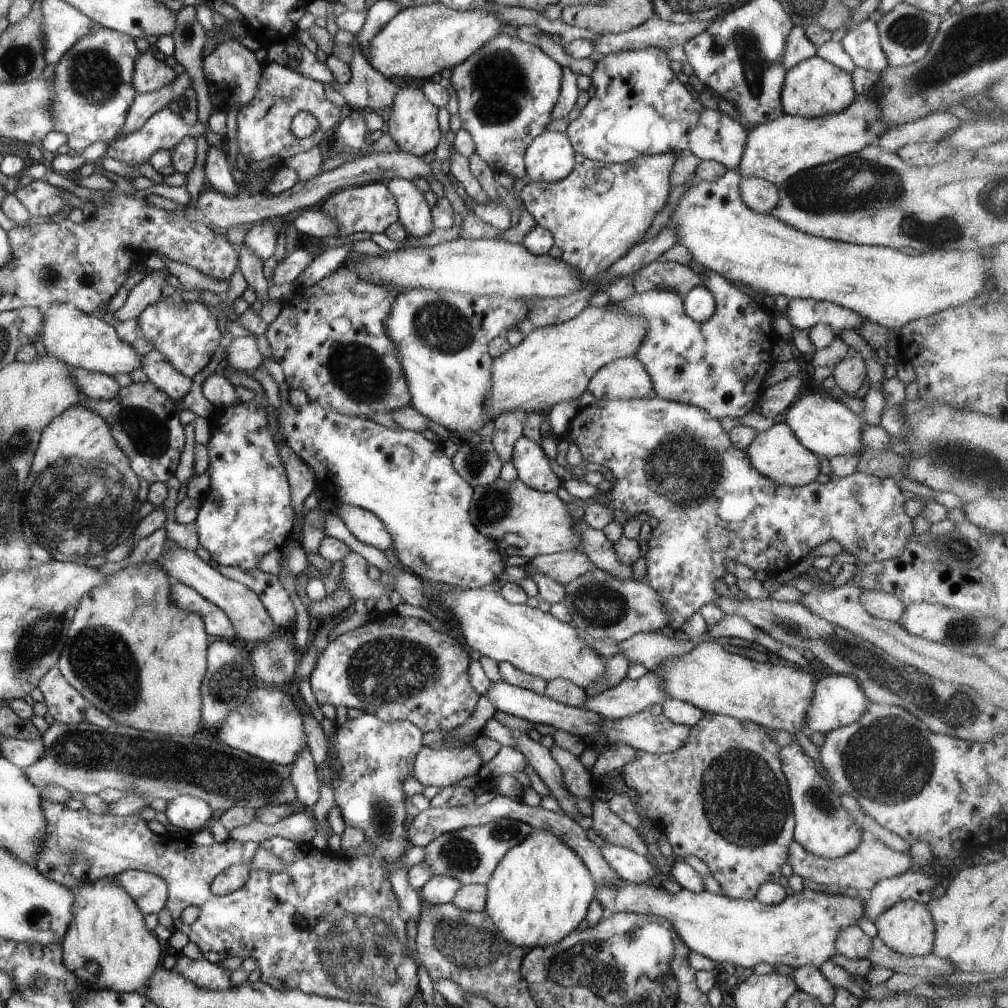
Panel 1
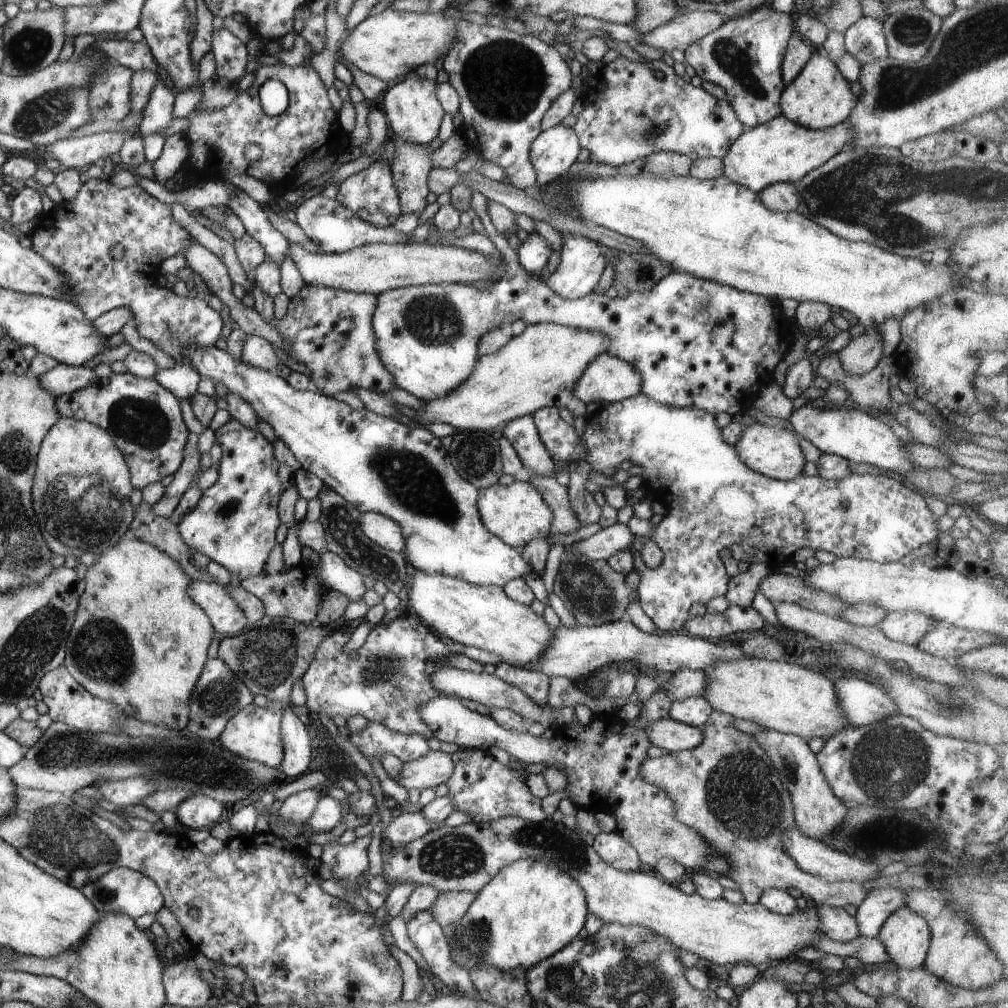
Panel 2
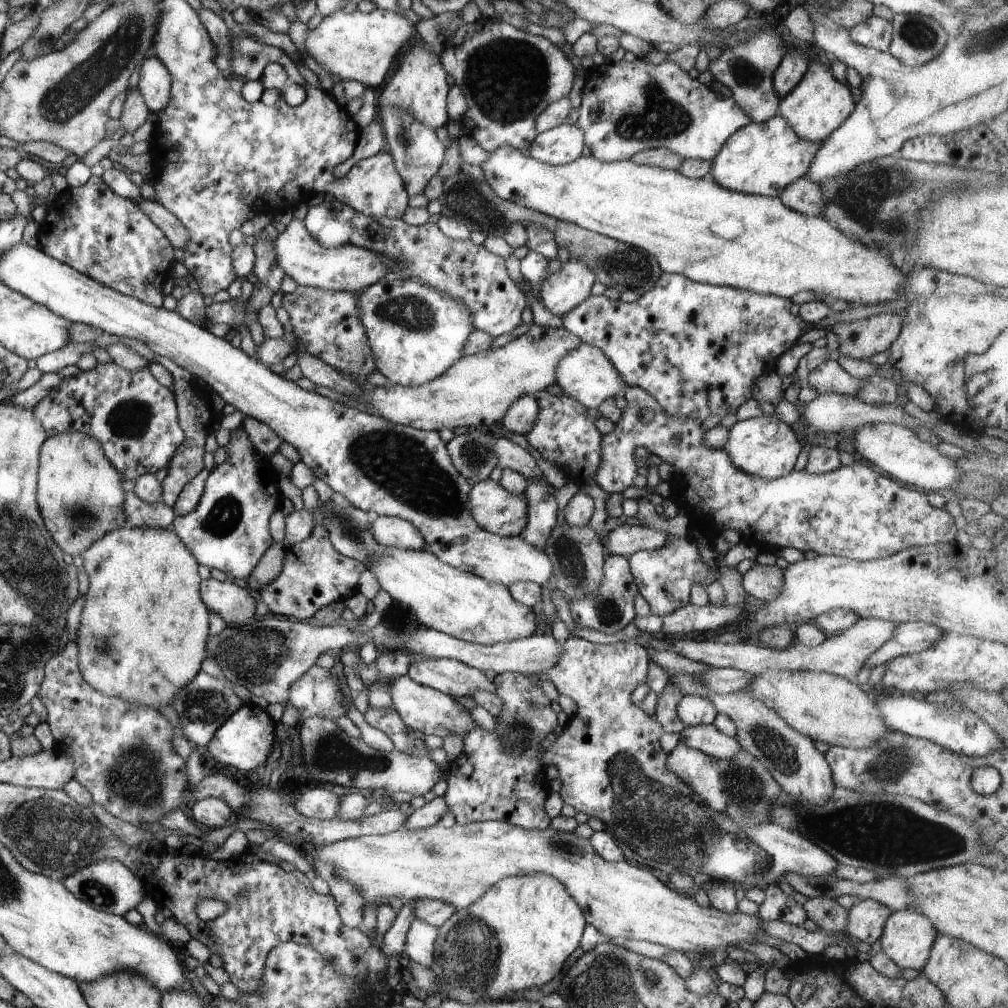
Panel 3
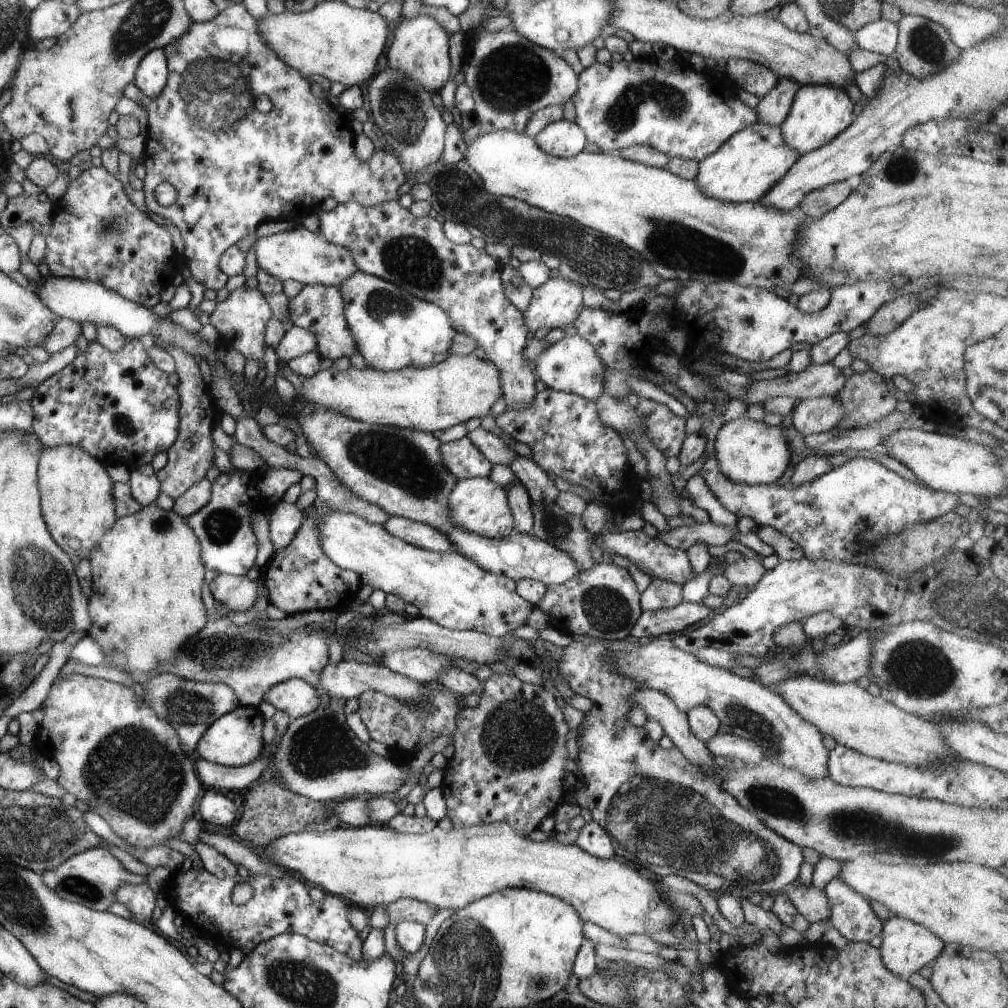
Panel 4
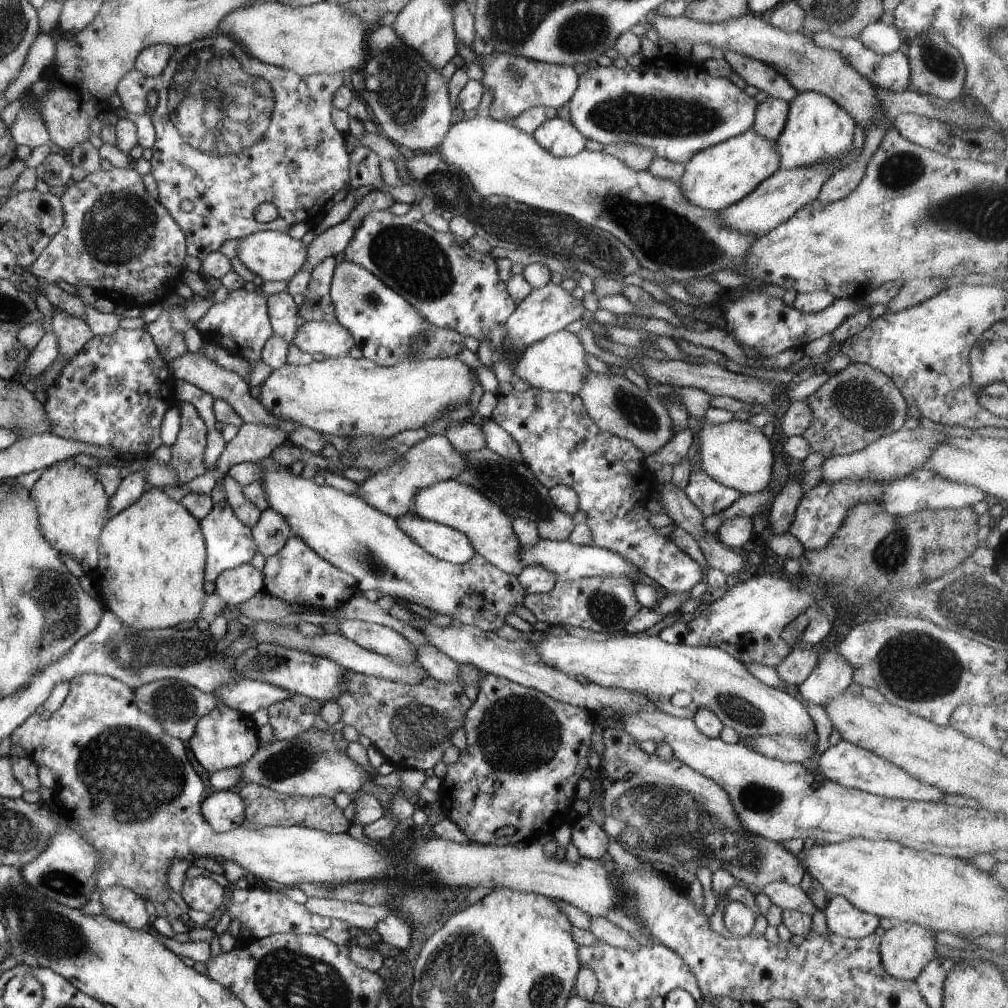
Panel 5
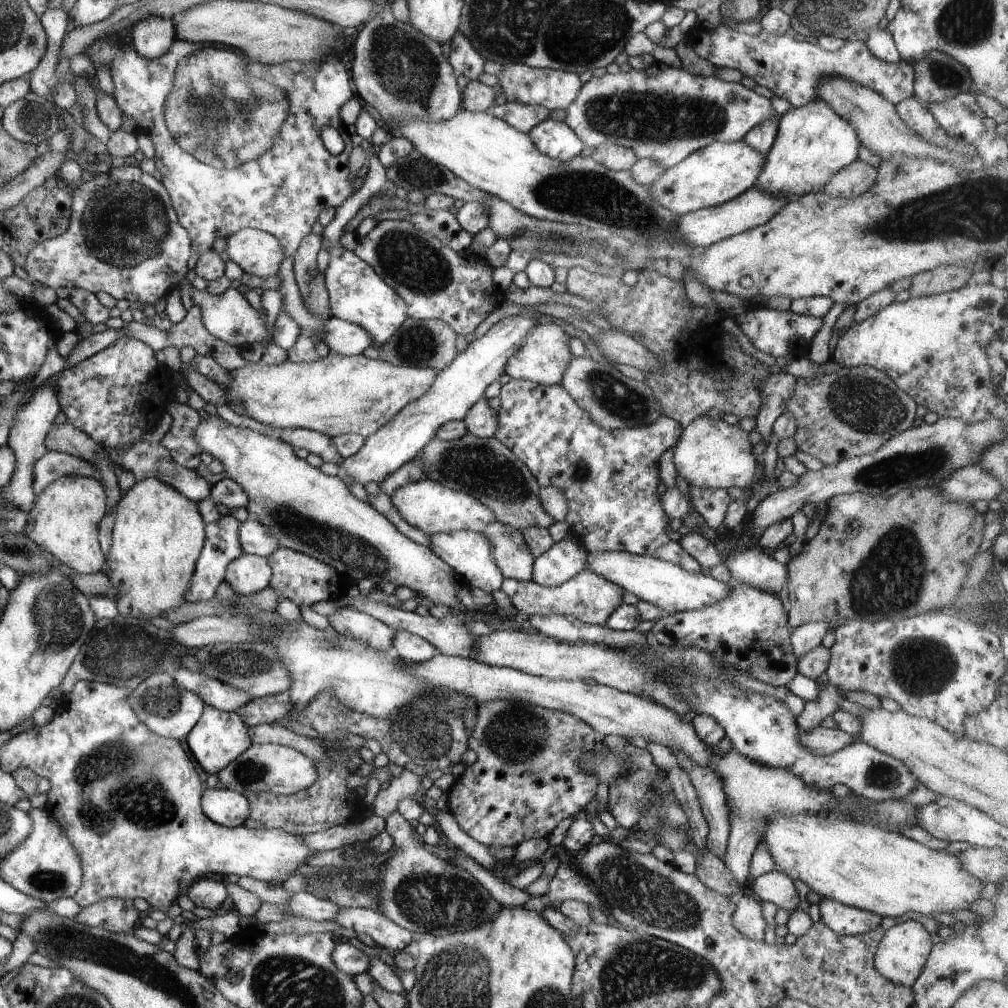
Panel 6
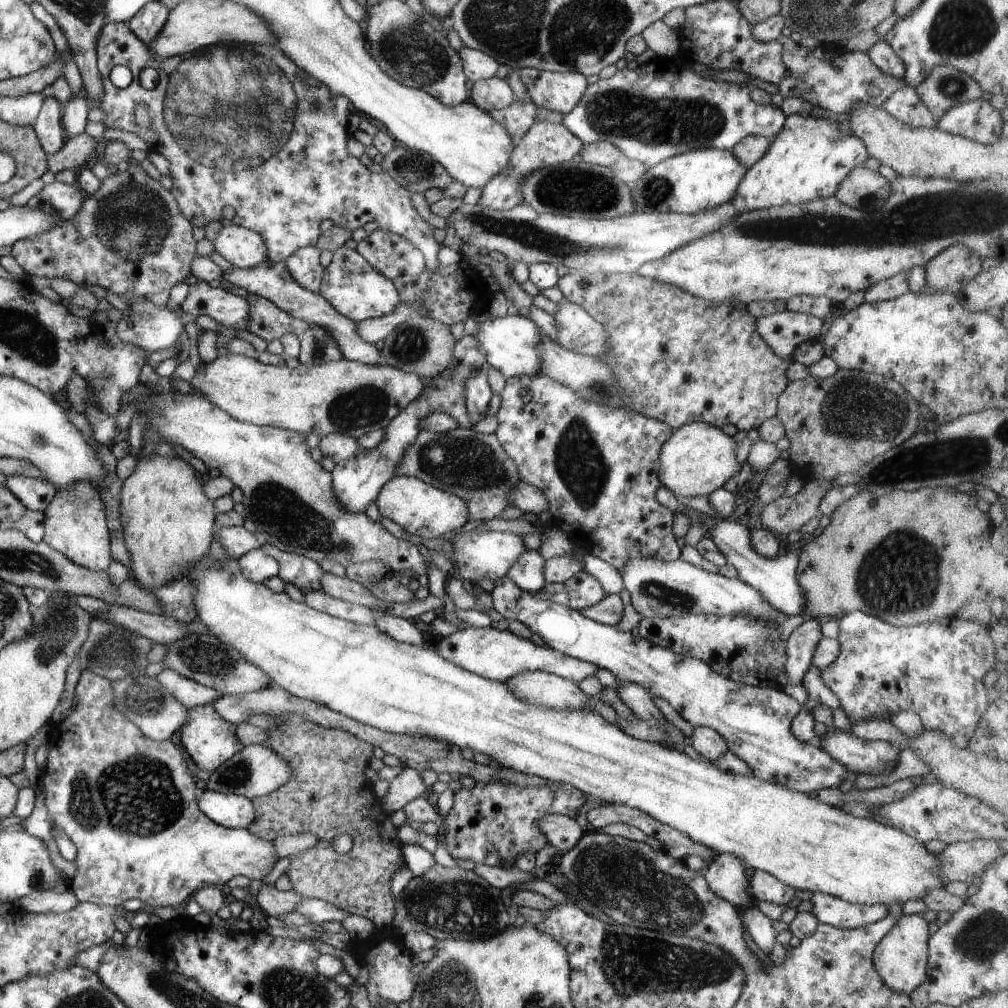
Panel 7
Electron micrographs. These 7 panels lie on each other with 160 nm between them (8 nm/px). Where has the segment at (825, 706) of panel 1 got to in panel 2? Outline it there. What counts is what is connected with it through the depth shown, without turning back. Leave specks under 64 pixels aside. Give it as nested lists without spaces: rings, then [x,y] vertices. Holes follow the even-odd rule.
[[[840,678],[833,687],[841,713],[852,726],[869,725],[899,712],[893,698],[876,682]]]

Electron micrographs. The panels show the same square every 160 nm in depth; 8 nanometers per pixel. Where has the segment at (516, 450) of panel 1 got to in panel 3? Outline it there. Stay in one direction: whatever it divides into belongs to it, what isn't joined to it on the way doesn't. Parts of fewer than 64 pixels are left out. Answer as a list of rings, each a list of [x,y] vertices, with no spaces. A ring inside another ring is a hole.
[[[535,396],[520,397],[501,420],[503,428],[514,434],[528,434],[534,426],[538,411],[539,404]]]

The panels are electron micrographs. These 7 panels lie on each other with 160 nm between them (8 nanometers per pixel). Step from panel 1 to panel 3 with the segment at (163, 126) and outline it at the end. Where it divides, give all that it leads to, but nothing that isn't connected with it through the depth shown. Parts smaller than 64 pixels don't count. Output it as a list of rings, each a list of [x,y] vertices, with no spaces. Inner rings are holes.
[[[147,57],[138,66],[134,78],[151,113],[161,113],[172,98],[172,74],[169,67],[156,57]]]

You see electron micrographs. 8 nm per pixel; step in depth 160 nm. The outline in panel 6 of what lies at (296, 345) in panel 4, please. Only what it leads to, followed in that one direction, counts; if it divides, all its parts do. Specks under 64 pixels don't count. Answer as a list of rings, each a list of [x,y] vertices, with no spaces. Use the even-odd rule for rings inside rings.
[[[332,316],[321,332],[329,350],[345,357],[360,355],[366,347],[373,345],[371,336],[361,326]]]

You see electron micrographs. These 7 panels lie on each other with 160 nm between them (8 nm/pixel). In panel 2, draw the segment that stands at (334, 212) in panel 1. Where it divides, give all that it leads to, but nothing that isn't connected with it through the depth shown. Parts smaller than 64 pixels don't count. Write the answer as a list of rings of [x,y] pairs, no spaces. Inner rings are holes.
[[[388,157],[380,159],[368,168],[346,178],[340,184],[335,199],[356,214],[360,220],[383,229],[392,227],[393,222],[402,213]]]

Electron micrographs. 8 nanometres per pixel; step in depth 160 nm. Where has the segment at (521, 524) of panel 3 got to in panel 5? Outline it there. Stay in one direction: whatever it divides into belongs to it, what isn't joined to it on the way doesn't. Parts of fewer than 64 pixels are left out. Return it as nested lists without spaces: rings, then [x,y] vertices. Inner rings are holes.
[[[450,479],[420,489],[414,495],[411,512],[465,534],[475,552],[500,570],[515,577],[524,570],[519,554],[521,544],[514,534],[511,516],[473,486],[458,479]]]

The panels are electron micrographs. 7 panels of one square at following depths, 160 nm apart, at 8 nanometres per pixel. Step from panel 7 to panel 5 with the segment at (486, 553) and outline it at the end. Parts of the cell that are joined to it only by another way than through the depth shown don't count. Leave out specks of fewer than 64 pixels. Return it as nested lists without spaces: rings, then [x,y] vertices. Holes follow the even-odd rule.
[[[414,512],[404,513],[396,519],[396,524],[418,546],[436,558],[462,564],[468,562],[476,553],[465,534],[449,526],[419,517]]]

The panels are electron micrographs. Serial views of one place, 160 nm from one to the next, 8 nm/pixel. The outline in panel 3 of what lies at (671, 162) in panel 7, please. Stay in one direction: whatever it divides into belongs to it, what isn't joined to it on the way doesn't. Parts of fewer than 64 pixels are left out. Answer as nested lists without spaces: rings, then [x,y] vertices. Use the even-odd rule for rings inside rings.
[[[777,114],[763,123],[751,122],[731,134],[713,158],[710,176],[726,189],[751,195],[778,197],[786,185],[806,178],[822,142],[800,138]]]

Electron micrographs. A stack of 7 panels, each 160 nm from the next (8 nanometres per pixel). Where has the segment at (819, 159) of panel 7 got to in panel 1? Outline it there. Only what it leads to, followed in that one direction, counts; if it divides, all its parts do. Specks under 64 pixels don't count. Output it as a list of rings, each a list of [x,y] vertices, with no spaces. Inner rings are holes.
[[[817,54],[786,71],[780,95],[783,111],[786,114],[802,118],[836,114],[850,106],[856,97],[851,74],[826,62]]]

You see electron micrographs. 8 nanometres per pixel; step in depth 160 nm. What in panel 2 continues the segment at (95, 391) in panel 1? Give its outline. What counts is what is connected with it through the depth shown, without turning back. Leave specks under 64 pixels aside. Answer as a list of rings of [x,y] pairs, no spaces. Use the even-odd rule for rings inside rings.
[[[60,363],[46,374],[36,378],[43,384],[43,387],[50,389],[56,396],[60,397],[64,393],[84,390],[99,379],[91,368],[75,367]]]

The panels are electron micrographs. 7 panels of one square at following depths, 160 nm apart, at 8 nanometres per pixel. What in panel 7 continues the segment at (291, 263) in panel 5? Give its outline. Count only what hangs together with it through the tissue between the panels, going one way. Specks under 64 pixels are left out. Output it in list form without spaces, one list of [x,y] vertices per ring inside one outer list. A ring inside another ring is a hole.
[[[222,226],[212,243],[215,252],[237,268],[254,268],[269,260],[262,236],[242,226]]]

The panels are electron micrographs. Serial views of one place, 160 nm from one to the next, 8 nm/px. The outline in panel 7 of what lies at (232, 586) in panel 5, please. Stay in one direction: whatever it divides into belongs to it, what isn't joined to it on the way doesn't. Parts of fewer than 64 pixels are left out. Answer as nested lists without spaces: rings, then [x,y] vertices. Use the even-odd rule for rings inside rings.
[[[261,548],[253,549],[236,560],[244,578],[254,583],[264,583],[276,577],[279,572],[278,562],[267,556]]]

